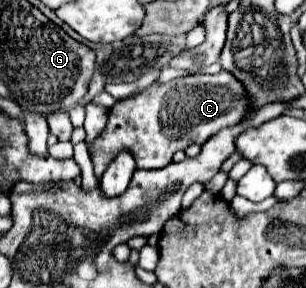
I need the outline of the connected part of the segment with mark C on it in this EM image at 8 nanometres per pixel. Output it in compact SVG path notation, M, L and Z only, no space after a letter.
M226 70L212 76L196 74L196 76L164 82L164 84L152 84L132 98L118 100L110 108L104 132L92 144L88 144L92 164L94 164L94 174L96 178L100 178L108 168L108 164L112 162L112 158L116 158L122 150L134 154L136 170L164 168L166 164L172 162L174 152L184 150L190 144L204 144L210 138L210 134L216 134L216 130L222 130L222 126L234 126L242 122L242 114L246 114L246 94L242 94L242 84L234 80L234 76Z

